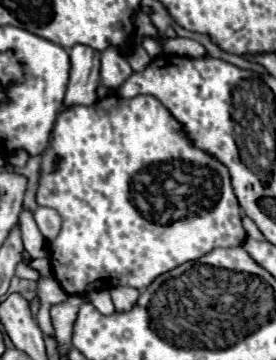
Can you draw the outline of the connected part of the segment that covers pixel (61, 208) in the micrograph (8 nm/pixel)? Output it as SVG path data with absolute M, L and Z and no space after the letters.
M138 95L132 99L120 99L120 97L104 97L98 99L94 105L84 107L76 105L72 109L64 109L52 129L52 143L48 149L42 153L42 163L40 163L40 179L38 179L38 189L36 189L36 203L40 207L50 207L56 209L62 217L62 229L54 241L48 243L50 247L50 265L54 279L60 283L62 291L66 295L86 295L96 289L112 289L120 283L132 285L132 287L146 287L154 277L172 271L174 267L200 259L202 255L210 253L214 247L236 247L242 243L246 237L246 231L240 223L240 205L232 193L230 187L230 175L228 169L208 153L192 147L192 143L184 137L180 123L168 113L168 109L152 95Z

